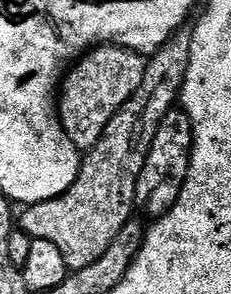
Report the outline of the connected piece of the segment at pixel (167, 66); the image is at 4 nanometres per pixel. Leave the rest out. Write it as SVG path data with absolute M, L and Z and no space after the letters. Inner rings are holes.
M182 29L176 35L172 35L167 43L161 46L155 54L148 56L143 73L143 85L135 89L135 93L111 117L103 137L84 156L79 177L75 177L75 185L67 189L59 197L51 201L35 203L24 208L20 212L19 227L26 231L32 239L51 241L56 245L59 253L63 253L63 261L67 261L70 271L78 271L103 257L107 249L111 249L111 241L119 237L123 225L134 214L137 201L137 186L139 185L139 173L143 173L143 165L147 161L147 153L155 141L155 133L159 133L159 125L168 111L174 110L181 94L181 87L185 83L187 65L191 61L191 45L193 44L192 30Z

